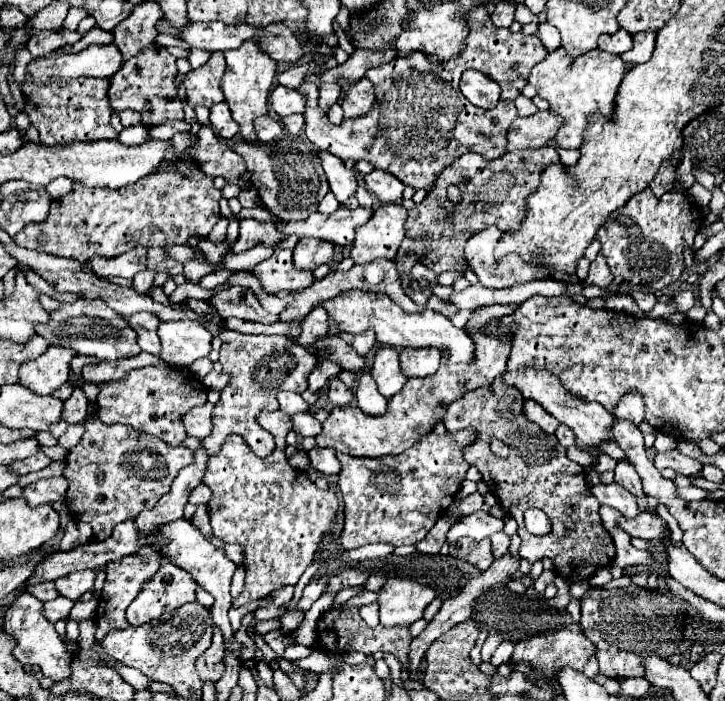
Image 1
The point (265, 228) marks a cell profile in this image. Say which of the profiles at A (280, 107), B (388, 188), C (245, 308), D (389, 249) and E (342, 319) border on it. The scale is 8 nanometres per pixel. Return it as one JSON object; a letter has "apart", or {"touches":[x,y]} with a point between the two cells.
{"A":"apart","B":"apart","C":"apart","D":"apart","E":"apart"}

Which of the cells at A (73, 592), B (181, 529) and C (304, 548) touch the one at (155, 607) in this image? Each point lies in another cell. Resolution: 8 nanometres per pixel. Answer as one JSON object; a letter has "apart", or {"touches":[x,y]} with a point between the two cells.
{"A":"apart","B":{"touches":[181,568]},"C":"apart"}

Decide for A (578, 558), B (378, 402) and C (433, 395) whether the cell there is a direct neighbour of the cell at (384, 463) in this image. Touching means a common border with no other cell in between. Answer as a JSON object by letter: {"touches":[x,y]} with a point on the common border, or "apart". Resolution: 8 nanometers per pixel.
{"A":{"touches":[468,444]},"B":"apart","C":{"touches":[383,455]}}

